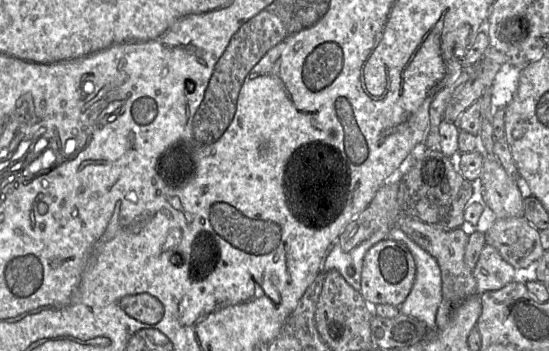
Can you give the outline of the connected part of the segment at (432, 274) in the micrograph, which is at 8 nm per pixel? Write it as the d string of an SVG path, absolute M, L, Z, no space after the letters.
M397 226L390 229L386 238L403 242L416 265L413 287L399 306L400 312L423 321L429 330L436 329L436 314L442 300L442 278L437 260Z

